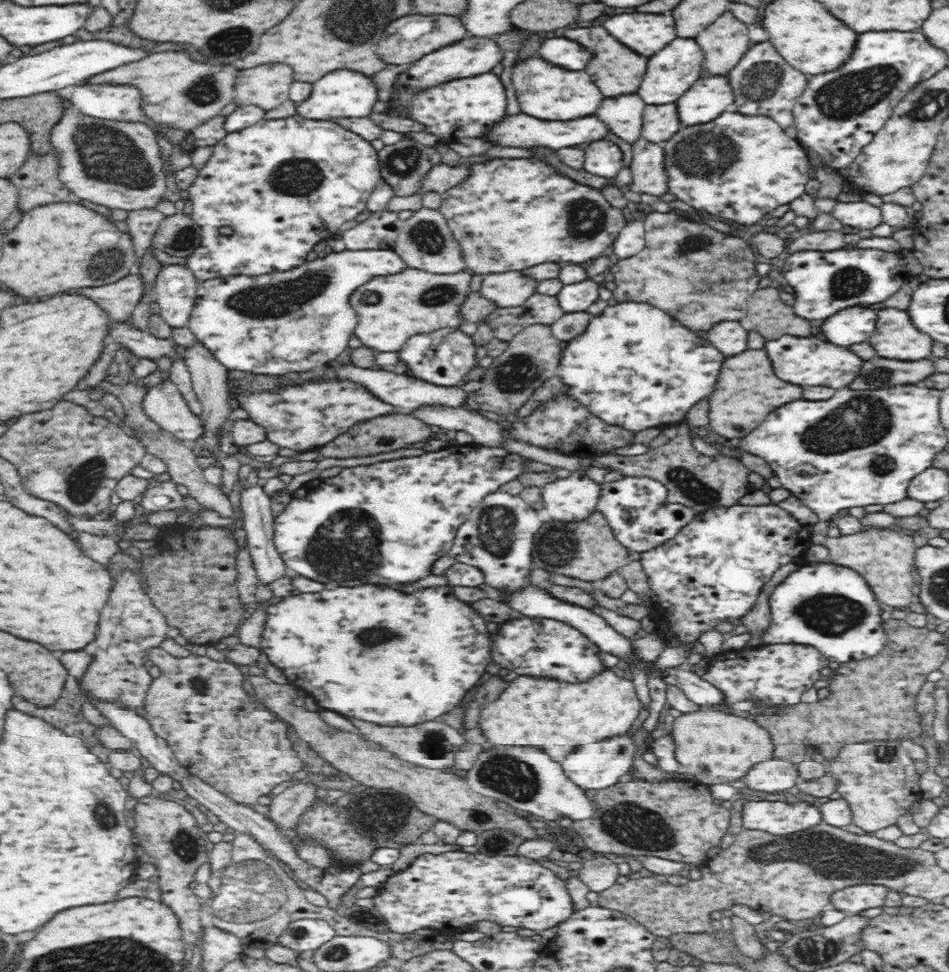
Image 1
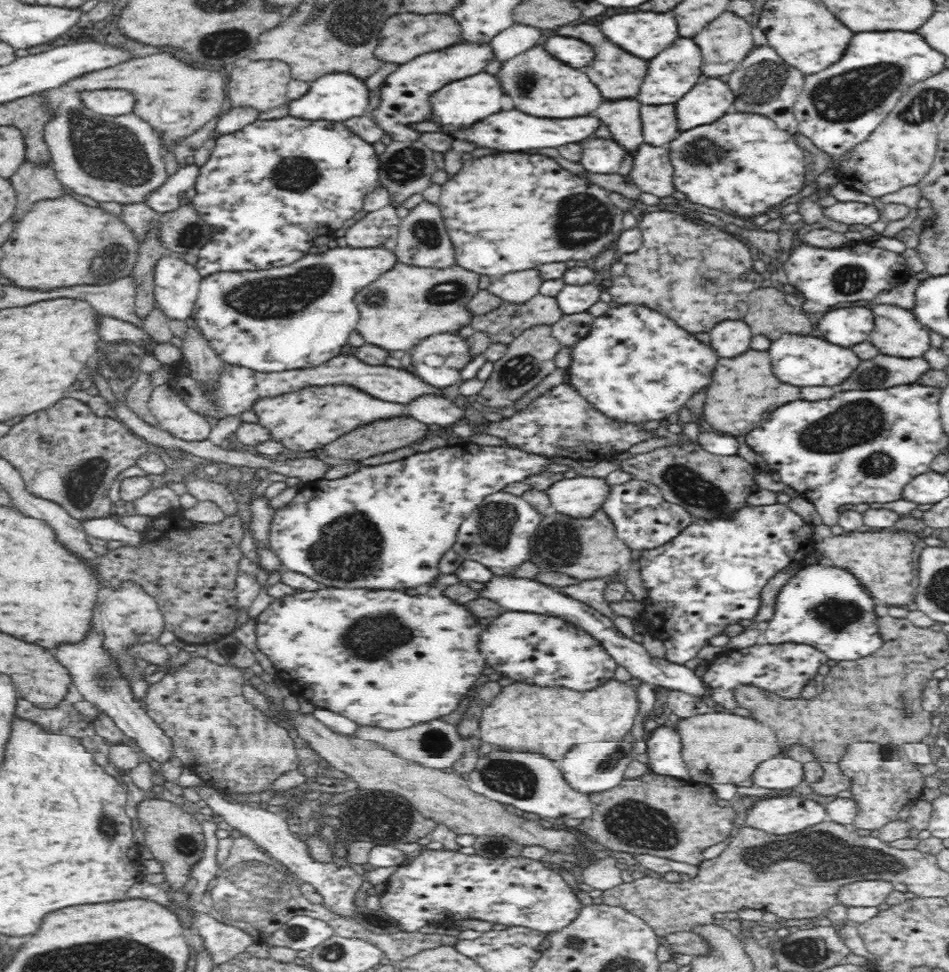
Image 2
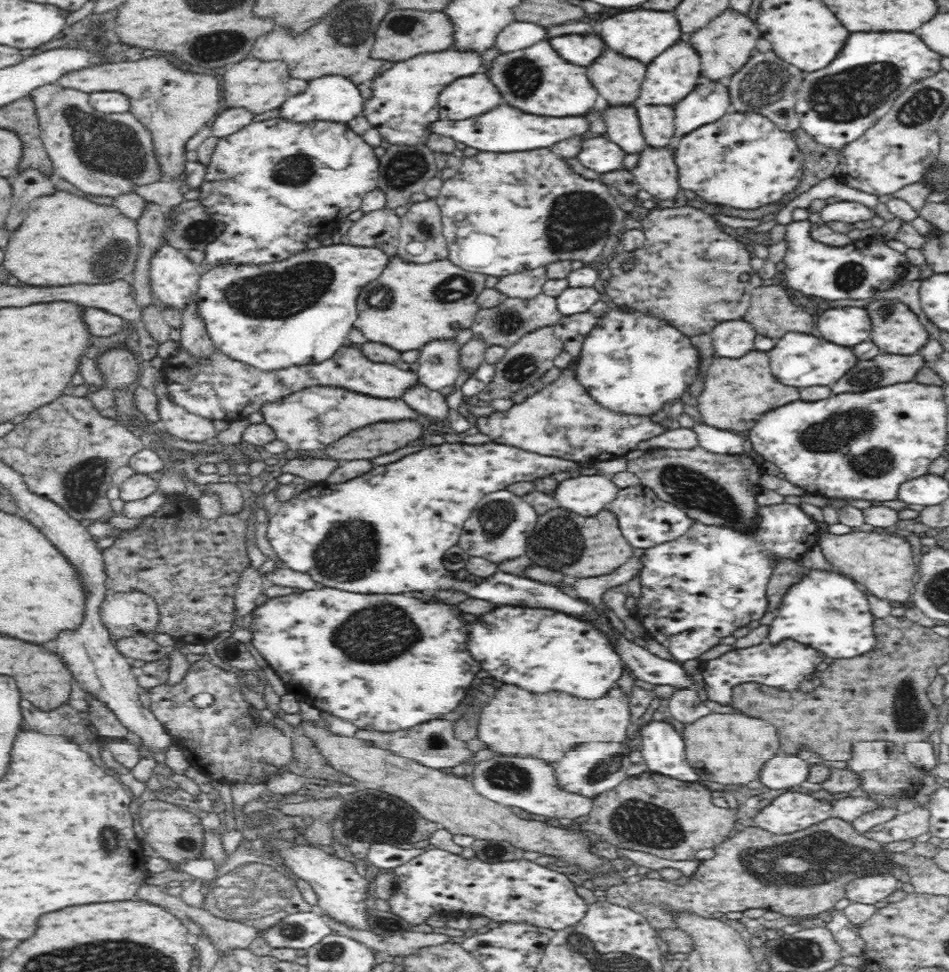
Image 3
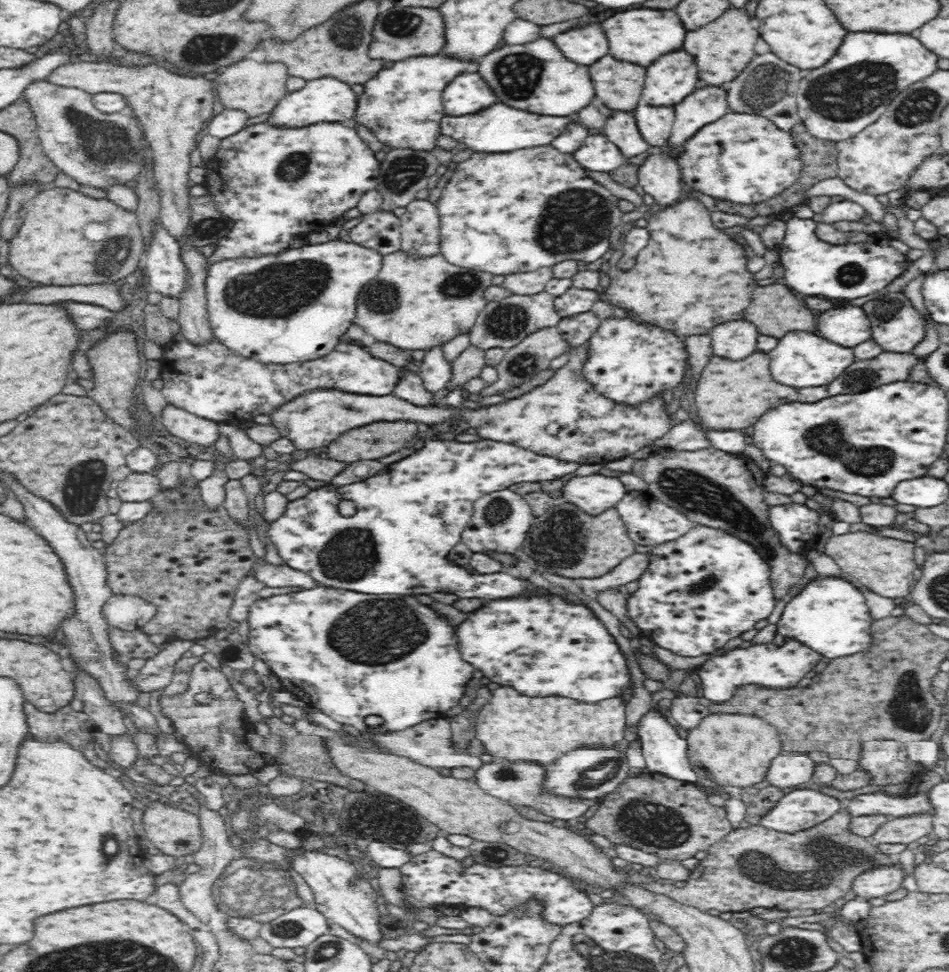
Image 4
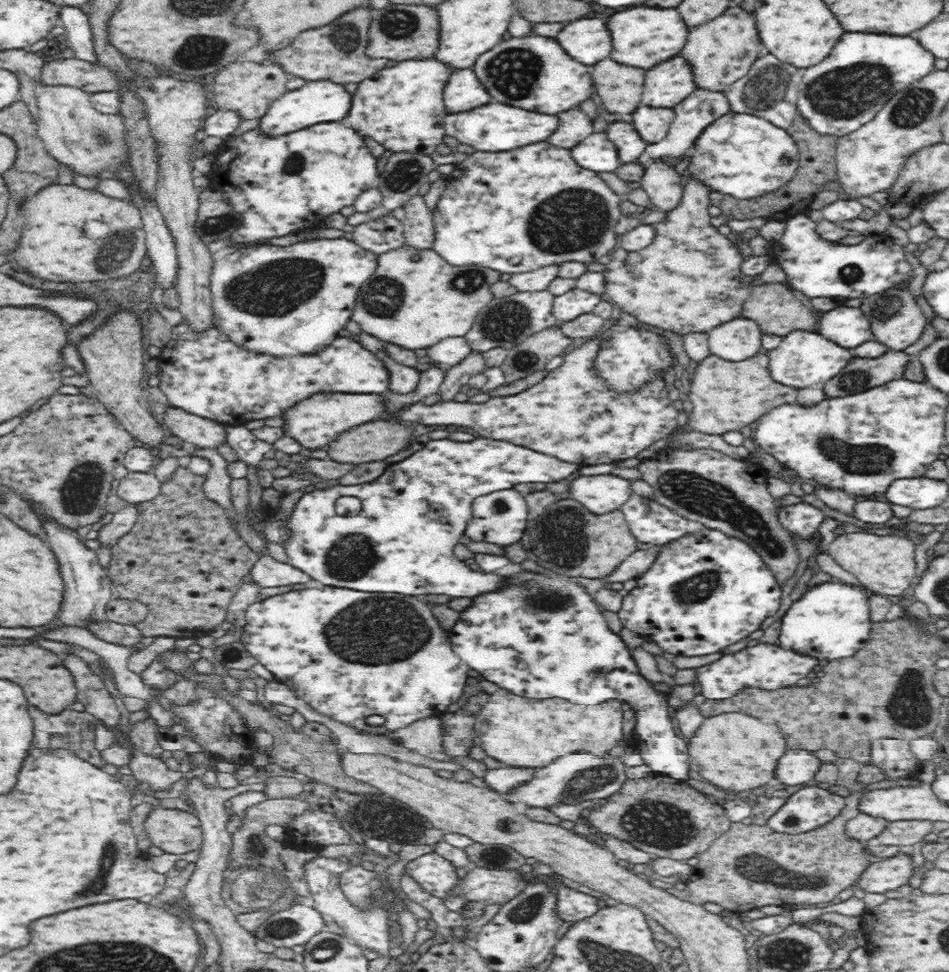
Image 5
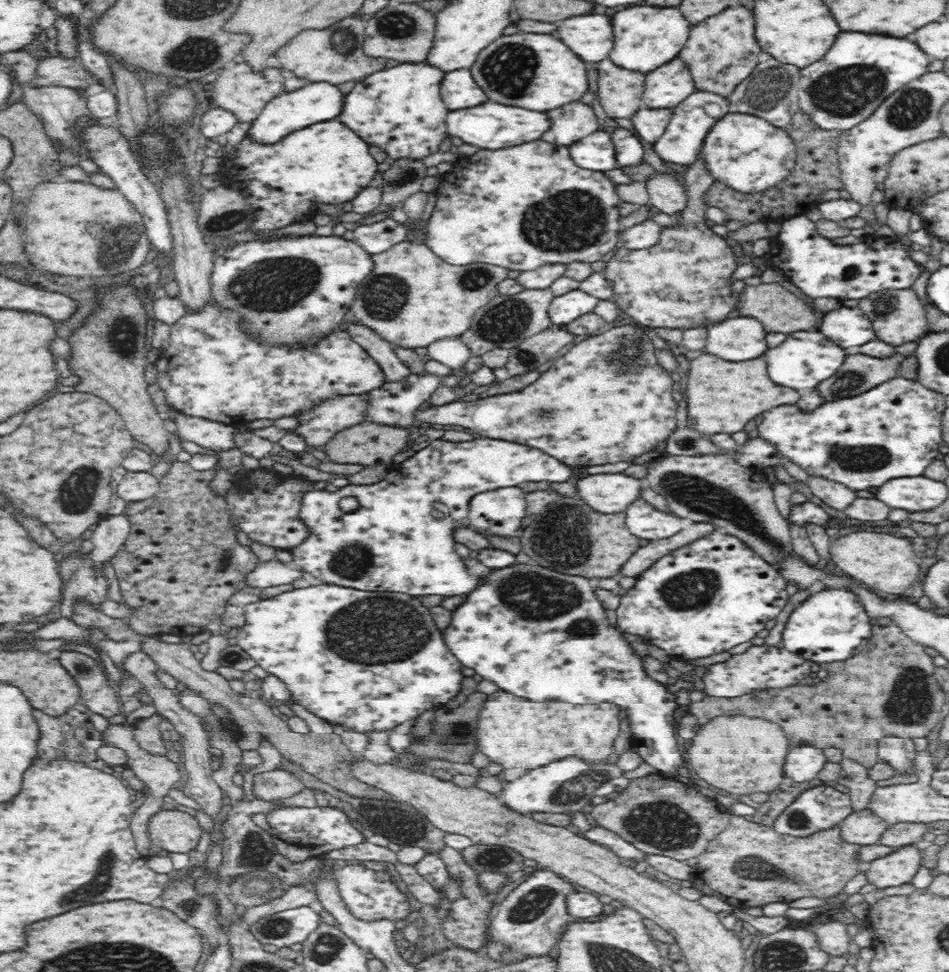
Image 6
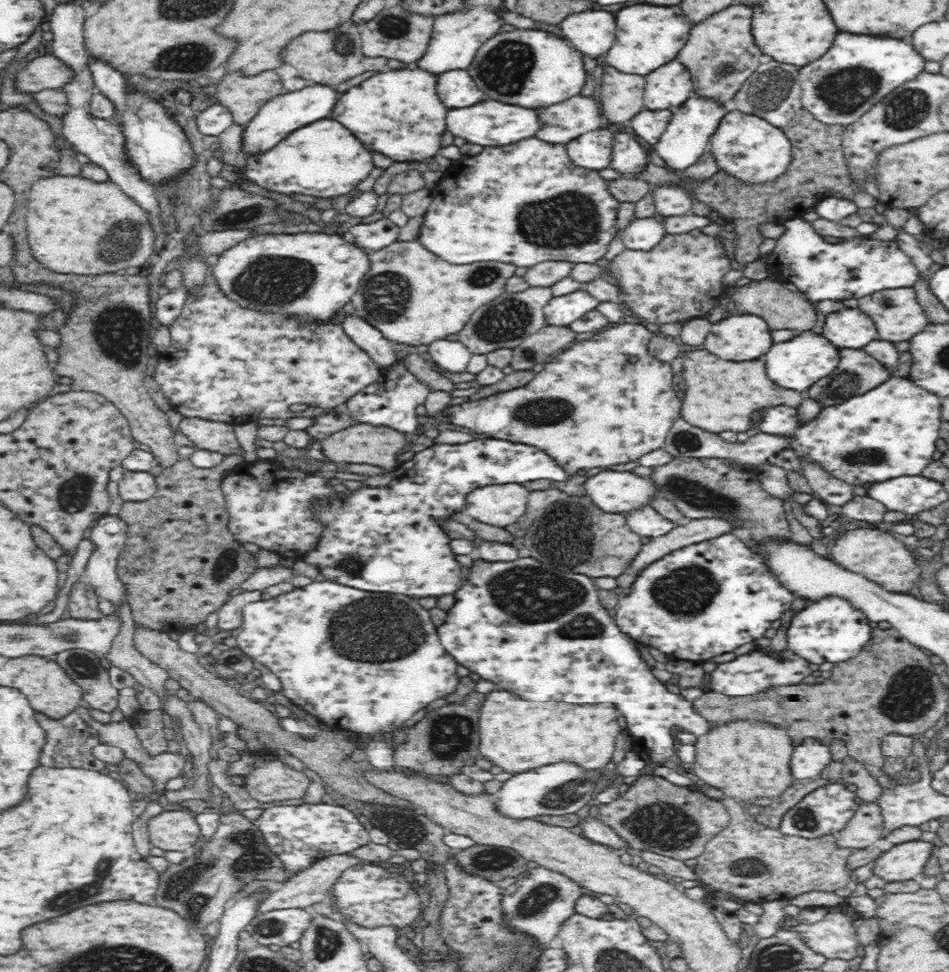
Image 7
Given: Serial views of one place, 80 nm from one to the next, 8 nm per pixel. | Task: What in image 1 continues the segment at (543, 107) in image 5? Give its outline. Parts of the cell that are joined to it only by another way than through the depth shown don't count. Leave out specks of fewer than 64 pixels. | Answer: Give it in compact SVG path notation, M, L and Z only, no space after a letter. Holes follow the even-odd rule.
M528 60L514 68L512 84L522 106L522 112L536 116L540 120L574 120L582 116L590 116L598 110L604 96L590 82L584 72L564 72L564 68L552 68L552 64L544 64L544 60Z

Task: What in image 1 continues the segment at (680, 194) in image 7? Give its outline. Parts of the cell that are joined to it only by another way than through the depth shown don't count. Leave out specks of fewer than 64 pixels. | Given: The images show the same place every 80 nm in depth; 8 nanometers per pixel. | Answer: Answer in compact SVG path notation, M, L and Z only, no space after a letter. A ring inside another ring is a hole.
M638 139L632 144L631 188L638 193L662 197L668 191L668 173L665 170L665 148L662 144Z

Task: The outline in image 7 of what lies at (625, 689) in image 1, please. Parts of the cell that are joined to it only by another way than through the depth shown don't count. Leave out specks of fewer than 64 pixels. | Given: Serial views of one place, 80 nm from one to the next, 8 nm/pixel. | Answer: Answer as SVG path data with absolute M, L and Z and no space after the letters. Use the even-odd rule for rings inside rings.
M496 690L486 696L480 708L479 751L482 757L513 775L560 760L568 760L586 771L598 771L612 762L616 738L622 732L616 709L612 704L578 708L560 702L536 704Z

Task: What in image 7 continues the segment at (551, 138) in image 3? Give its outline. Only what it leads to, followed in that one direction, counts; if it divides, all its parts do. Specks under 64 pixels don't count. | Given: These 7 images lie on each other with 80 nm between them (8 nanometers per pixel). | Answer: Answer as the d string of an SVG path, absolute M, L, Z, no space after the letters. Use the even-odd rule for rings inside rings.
M484 100L472 108L458 108L458 110L448 110L445 118L448 132L458 138L464 138L466 142L480 144L480 146L504 146L504 144L514 144L522 138L530 138L540 130L540 120L534 110L528 108L518 108L512 104L502 104L496 100Z

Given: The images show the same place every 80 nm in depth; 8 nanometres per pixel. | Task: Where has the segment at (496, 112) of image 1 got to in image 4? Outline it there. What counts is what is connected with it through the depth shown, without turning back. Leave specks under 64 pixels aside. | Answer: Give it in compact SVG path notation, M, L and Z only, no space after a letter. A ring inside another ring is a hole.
M478 72L474 74L460 74L452 84L446 86L442 104L444 112L448 116L462 116L462 114L474 114L482 108L488 108L490 104L496 102L496 96L486 84L486 81L480 77Z

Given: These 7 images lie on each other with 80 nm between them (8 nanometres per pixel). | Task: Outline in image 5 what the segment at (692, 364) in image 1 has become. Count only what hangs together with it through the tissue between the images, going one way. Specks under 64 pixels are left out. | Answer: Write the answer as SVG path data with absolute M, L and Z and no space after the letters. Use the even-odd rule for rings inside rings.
M614 326L608 332L608 340L602 344L602 350L598 352L598 358L596 358L598 374L618 392L622 392L622 390L636 390L636 388L644 386L652 378L662 376L662 374L654 374L654 372L664 372L668 366L672 366L672 352L670 352L670 346L666 344L666 340L662 336L658 336L658 334L654 334L654 332L636 330L636 328L630 328L630 326Z

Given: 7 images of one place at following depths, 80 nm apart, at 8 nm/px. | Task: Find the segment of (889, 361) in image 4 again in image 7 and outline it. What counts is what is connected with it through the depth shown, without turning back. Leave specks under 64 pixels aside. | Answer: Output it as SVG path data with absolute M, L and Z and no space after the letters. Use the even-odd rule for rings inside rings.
M844 348L840 350L840 366L836 372L808 388L808 396L810 400L816 398L821 408L826 408L828 404L842 404L854 396L862 396L890 377L890 371L884 370L884 366L872 360L864 350Z

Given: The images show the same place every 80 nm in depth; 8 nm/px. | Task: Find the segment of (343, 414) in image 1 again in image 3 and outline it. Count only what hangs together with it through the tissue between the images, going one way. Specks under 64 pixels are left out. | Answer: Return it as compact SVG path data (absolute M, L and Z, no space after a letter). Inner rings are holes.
M306 388L284 400L273 401L261 409L265 424L272 428L277 440L283 441L290 450L322 450L334 440L346 436L348 432L388 420L418 420L422 418L416 410L410 410L401 399L380 400L379 397L364 396L348 392L344 388Z

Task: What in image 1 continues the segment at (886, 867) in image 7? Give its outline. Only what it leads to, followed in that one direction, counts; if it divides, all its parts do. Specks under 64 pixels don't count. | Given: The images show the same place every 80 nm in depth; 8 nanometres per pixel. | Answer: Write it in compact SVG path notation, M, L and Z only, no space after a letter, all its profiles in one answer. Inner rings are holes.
M856 884L832 894L832 907L847 915L858 915L868 908L884 907L890 888L880 884Z

